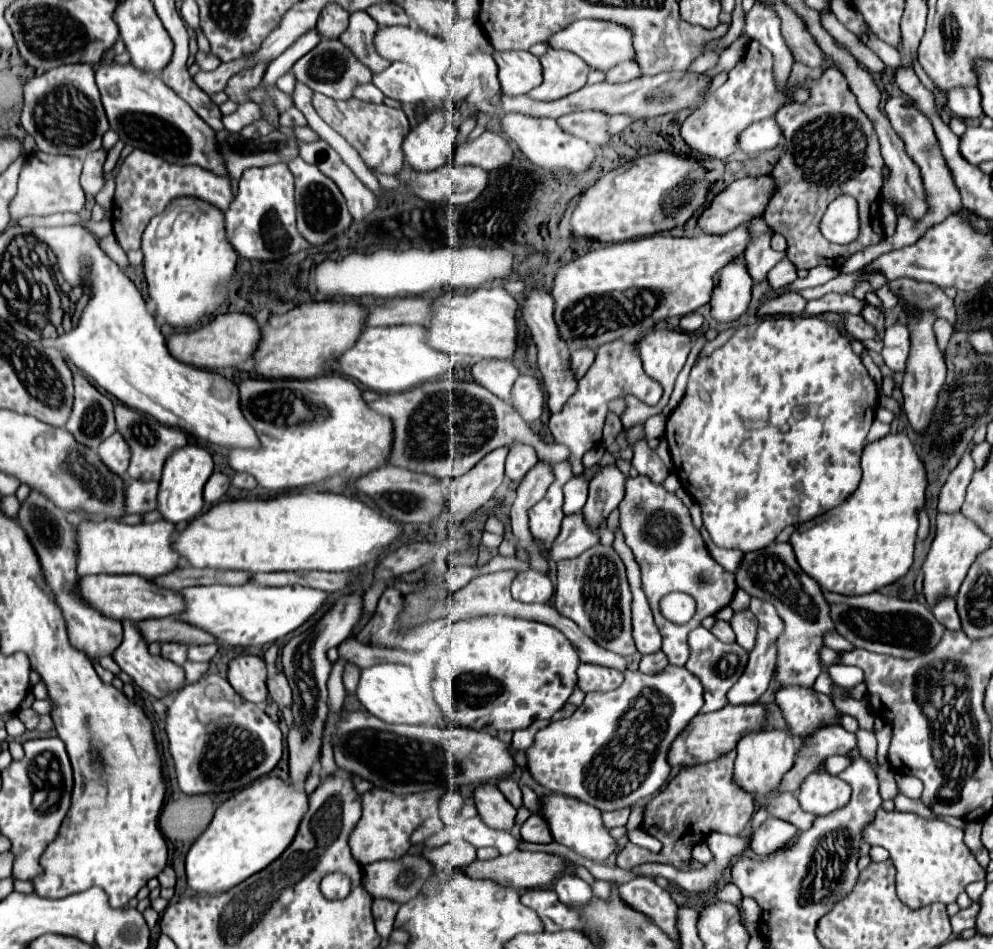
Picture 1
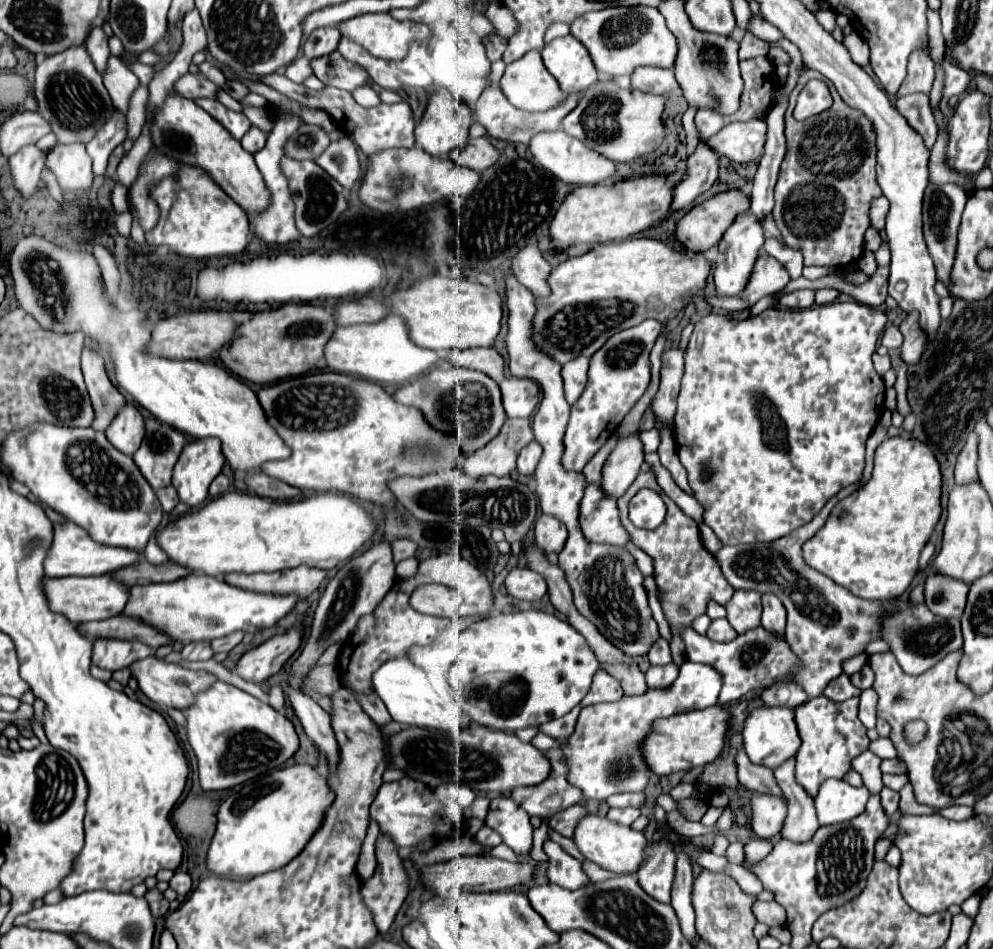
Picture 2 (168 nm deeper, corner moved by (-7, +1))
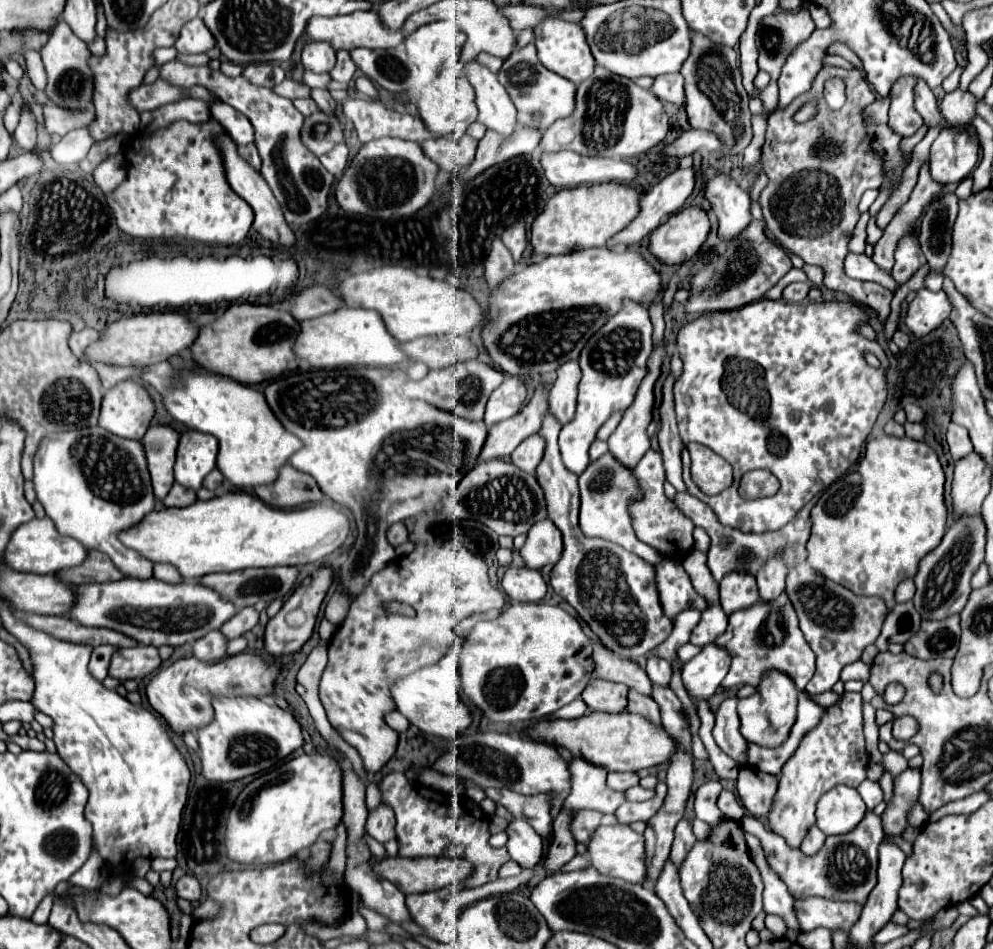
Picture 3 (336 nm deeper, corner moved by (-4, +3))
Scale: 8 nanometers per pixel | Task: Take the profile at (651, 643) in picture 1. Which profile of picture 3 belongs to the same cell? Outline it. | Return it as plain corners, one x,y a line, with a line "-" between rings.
651,657
647,661
645,671
647,671
649,679
657,685
669,685
669,681
671,681
671,667
669,667
667,661
663,661
659,657

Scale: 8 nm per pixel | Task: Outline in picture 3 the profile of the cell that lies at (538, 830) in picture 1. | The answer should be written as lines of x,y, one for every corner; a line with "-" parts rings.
581,809
581,811
575,811
575,819
571,821
571,831
575,833
575,839
579,843
589,843
591,833
603,825
617,825
617,817
605,815
599,811

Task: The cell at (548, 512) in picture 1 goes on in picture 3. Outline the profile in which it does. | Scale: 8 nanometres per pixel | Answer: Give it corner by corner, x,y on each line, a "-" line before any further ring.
551,519
539,521
527,533
527,541
521,547
521,557
525,567
541,569
543,565
555,565
563,553
561,531
555,527

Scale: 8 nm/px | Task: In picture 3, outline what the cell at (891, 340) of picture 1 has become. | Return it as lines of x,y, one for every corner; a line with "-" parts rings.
919,289
917,297
911,301
907,315
905,315
905,325
913,335
927,335
929,331
937,329
951,313
951,303
947,295
941,291
929,291

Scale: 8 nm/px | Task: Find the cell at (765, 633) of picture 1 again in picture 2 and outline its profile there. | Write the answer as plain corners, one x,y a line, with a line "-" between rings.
762,595
764,613
761,615
761,625
772,635
782,637
786,631
786,609
776,595

